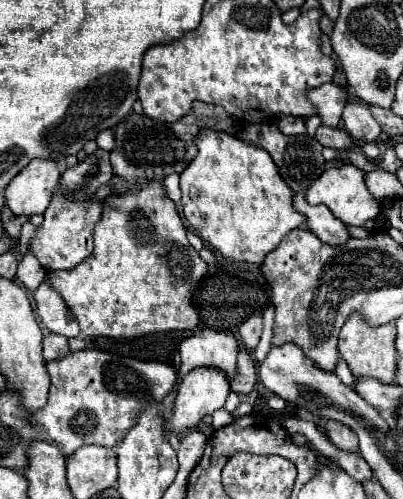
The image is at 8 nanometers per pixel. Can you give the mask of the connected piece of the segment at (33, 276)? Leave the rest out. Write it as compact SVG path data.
M27 253L19 263L17 279L33 293L43 281L43 277L45 277L45 269L41 269L41 265L37 265L37 259L31 253Z

